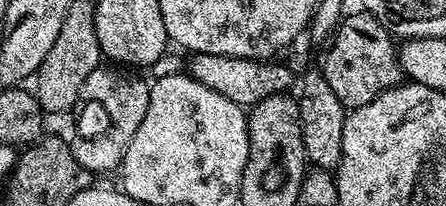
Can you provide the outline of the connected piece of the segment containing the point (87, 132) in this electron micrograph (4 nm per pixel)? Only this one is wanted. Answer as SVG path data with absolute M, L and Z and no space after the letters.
M116 66L96 68L80 91L80 117L76 120L78 135L74 141L78 144L81 162L87 162L93 174L119 169L138 126L142 126L142 118L146 118L146 106L150 102L149 81L127 76L124 72L127 71Z

